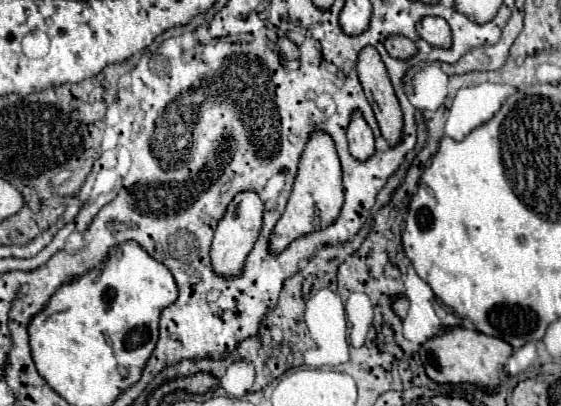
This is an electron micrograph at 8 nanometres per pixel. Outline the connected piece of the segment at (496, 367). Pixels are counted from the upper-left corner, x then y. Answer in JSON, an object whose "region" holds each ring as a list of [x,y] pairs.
{"region":[[[458,325],[446,327],[440,335],[434,335],[430,337],[430,341],[422,343],[420,359],[424,363],[426,375],[436,383],[480,383],[488,389],[496,389],[498,375],[502,373],[504,363],[512,355],[512,351],[514,349],[498,337],[490,337],[478,333],[476,329]]]}

